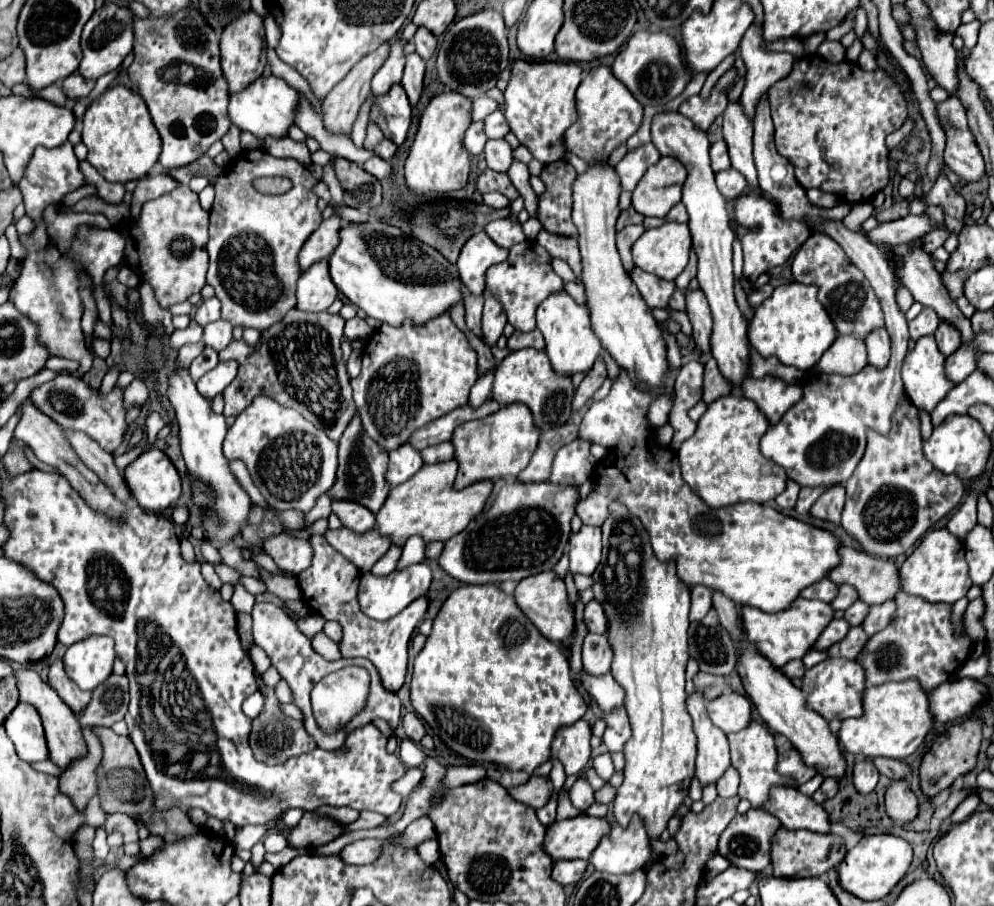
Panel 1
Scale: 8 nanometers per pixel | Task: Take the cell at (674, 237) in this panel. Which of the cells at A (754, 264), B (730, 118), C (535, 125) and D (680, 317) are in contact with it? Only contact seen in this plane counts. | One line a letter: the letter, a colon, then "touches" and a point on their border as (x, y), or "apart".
A: apart
B: apart
C: apart
D: apart

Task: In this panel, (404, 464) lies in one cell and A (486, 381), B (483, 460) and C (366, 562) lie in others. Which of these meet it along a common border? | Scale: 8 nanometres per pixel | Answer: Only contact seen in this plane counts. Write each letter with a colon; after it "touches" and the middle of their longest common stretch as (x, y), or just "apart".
A: apart
B: apart
C: apart

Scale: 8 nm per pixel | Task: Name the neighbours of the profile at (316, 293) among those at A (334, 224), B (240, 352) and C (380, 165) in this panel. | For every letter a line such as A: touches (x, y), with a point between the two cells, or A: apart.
A: touches (314, 264)
B: touches (309, 311)
C: apart

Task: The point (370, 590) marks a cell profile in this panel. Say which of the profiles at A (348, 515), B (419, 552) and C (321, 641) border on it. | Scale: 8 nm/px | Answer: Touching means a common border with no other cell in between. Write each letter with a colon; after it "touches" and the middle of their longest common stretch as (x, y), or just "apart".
A: apart
B: touches (411, 564)
C: apart

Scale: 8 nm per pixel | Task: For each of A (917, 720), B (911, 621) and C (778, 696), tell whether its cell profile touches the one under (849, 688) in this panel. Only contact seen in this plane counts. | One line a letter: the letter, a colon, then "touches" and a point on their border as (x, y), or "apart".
A: touches (862, 708)
B: touches (863, 670)
C: touches (812, 708)

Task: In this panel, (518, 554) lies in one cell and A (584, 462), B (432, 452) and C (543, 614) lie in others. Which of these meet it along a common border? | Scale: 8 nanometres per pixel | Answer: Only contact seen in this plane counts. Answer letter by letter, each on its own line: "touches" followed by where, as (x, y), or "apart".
A: touches (563, 483)
B: apart
C: touches (535, 574)

